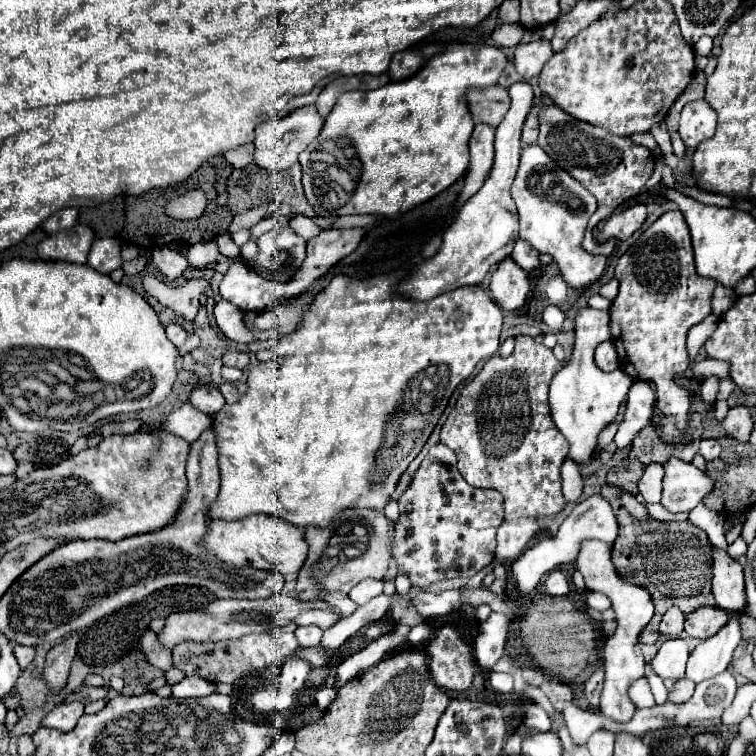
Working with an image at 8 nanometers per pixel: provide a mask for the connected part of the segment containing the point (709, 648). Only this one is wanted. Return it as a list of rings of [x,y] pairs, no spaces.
[[[731,617],[727,627],[723,627],[715,637],[697,643],[697,647],[689,653],[685,677],[695,683],[701,683],[705,679],[719,675],[729,667],[733,651],[739,645],[739,641],[741,641],[739,621],[737,617]]]

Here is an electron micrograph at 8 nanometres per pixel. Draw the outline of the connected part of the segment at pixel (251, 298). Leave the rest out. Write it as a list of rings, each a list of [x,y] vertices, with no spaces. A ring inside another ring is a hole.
[[[233,263],[221,281],[219,293],[225,301],[237,305],[241,311],[261,311],[277,303],[279,297],[275,295],[275,289],[281,285],[283,283],[263,279],[245,263]]]

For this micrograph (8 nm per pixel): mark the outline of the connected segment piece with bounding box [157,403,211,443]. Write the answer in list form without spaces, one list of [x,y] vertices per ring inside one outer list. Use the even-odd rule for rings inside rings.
[[[185,403],[179,409],[175,409],[165,421],[161,421],[157,429],[181,437],[187,443],[195,443],[199,435],[207,429],[207,425],[211,425],[209,415],[203,415],[201,411],[195,411],[195,407]]]

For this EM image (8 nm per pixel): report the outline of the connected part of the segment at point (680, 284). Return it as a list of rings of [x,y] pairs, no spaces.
[[[679,209],[667,211],[647,231],[643,231],[641,237],[619,257],[615,267],[615,277],[619,279],[621,287],[609,313],[611,313],[611,335],[619,353],[619,367],[635,381],[637,379],[655,381],[657,407],[659,405],[665,407],[661,409],[663,415],[685,417],[689,411],[689,395],[679,385],[675,385],[673,377],[677,373],[683,373],[691,363],[685,345],[687,331],[693,325],[701,323],[711,313],[711,295],[717,281],[697,275],[691,251],[691,235],[687,231],[687,221],[683,219],[683,213]]]

